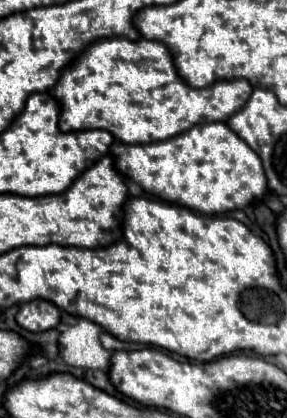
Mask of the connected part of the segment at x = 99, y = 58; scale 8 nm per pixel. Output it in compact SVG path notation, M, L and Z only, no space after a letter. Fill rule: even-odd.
M109 38L91 44L73 64L69 64L53 88L53 96L61 102L59 128L63 132L101 128L111 132L123 144L149 144L173 138L195 126L197 122L227 122L245 102L253 86L245 78L217 80L205 88L189 86L177 72L171 50L157 40L131 42L127 38Z

